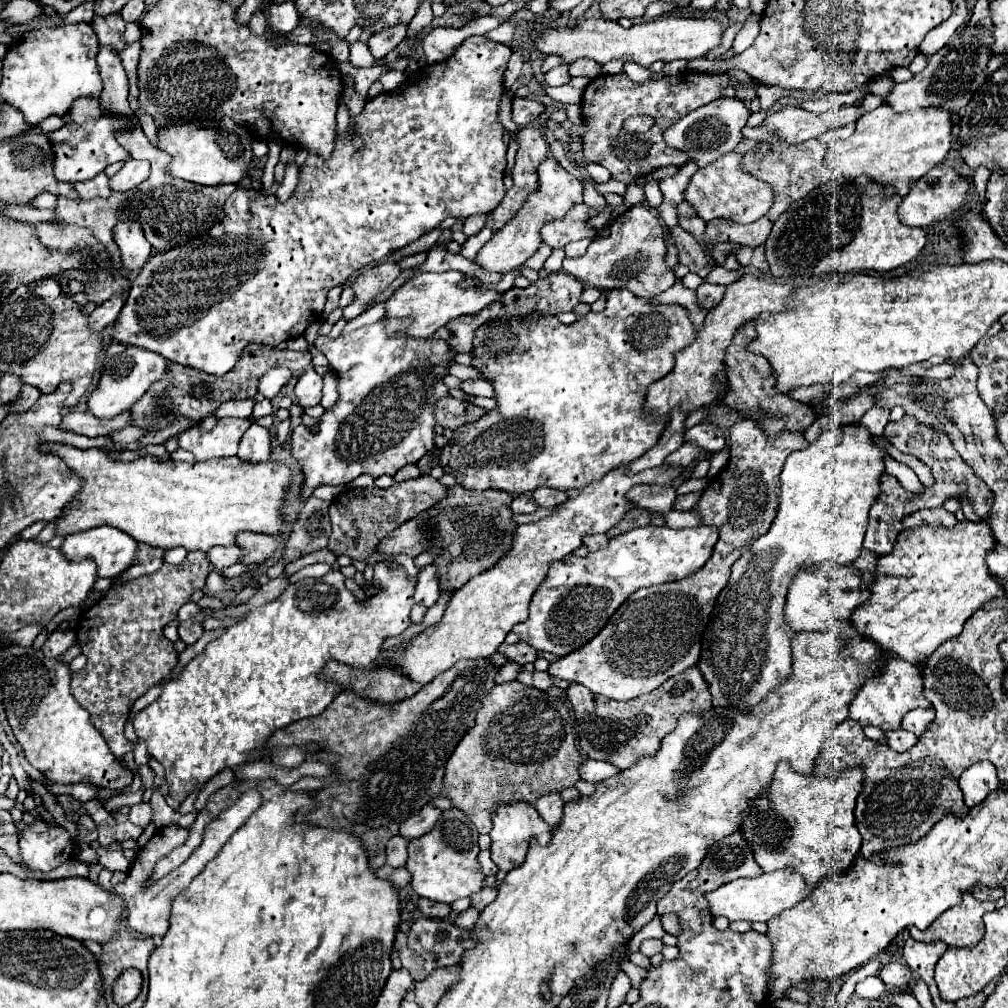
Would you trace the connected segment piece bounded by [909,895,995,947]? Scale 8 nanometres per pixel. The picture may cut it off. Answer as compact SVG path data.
M963 895L963 903L947 909L925 931L911 927L909 933L917 941L943 941L949 947L973 947L985 935L983 915L995 909L995 901L977 901Z

